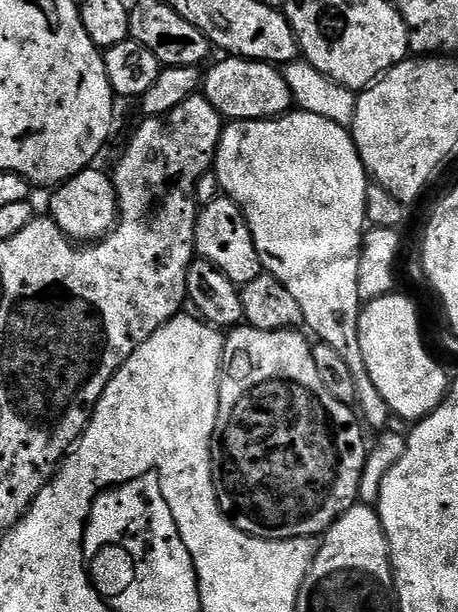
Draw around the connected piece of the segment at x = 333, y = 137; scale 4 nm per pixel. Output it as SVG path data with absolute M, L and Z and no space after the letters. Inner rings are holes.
M290 111L263 121L228 122L221 129L215 176L220 192L243 211L262 270L279 279L279 283L291 291L295 303L303 307L305 325L313 328L312 336L335 347L335 351L343 355L343 363L351 367L351 379L355 379L357 392L356 408L364 424L376 431L384 430L388 426L385 424L391 421L391 414L383 395L375 383L371 383L371 375L367 375L367 363L363 359L363 347L359 347L357 330L363 308L359 275L361 250L367 236L367 202L371 185L350 130L304 111Z

